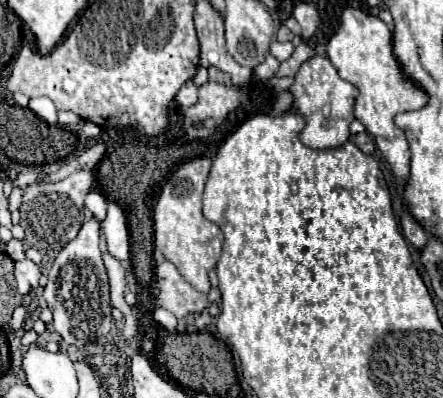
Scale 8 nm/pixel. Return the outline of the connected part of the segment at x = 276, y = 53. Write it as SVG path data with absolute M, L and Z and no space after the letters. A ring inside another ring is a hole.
M272 42L270 44L270 54L278 60L278 62L284 62L284 60L288 60L290 58L290 54L294 52L294 46L292 46L292 42Z

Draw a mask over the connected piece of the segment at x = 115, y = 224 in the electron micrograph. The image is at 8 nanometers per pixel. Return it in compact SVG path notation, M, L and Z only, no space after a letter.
M108 202L108 214L102 222L102 232L106 236L108 252L116 260L130 258L130 232L126 222L126 206L122 202Z

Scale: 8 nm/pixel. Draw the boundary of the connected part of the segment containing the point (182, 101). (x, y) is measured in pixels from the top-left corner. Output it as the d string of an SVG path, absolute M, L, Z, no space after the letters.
M188 80L188 82L180 88L180 92L176 94L176 102L178 102L178 106L182 106L182 108L194 106L194 104L198 102L198 86L196 86L192 80Z

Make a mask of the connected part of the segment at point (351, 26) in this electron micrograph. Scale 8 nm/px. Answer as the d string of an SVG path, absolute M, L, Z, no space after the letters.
M342 8L334 16L334 24L328 26L326 54L336 66L340 78L358 88L354 116L366 126L366 132L372 134L376 146L392 166L394 174L404 184L408 178L410 152L404 132L394 124L394 116L406 110L422 108L426 104L426 94L402 76L402 70L392 54L390 28L378 16L372 16L360 8Z

